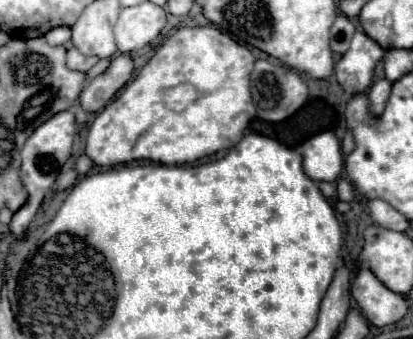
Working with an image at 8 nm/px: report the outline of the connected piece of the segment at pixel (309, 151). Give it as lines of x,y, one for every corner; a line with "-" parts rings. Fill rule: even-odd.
331,131
319,133
303,143
303,169
313,181
335,181
343,169
337,137

